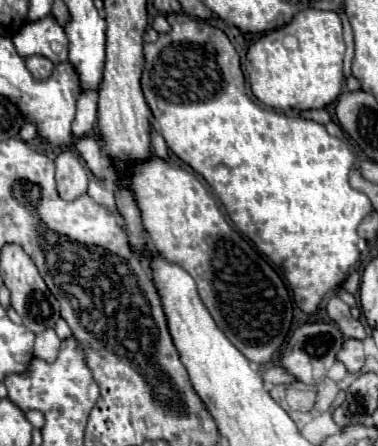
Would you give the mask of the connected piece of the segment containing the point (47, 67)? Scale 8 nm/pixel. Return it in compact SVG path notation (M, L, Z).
M28 57L26 59L26 67L32 73L32 77L38 79L38 81L48 79L52 69L54 69L54 65L48 59L44 59L44 57Z

